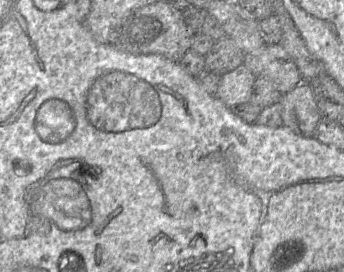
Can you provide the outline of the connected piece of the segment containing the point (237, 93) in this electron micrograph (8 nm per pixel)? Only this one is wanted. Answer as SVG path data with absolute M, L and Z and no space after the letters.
M243 64L220 77L216 93L226 106L232 107L249 102L256 76Z

